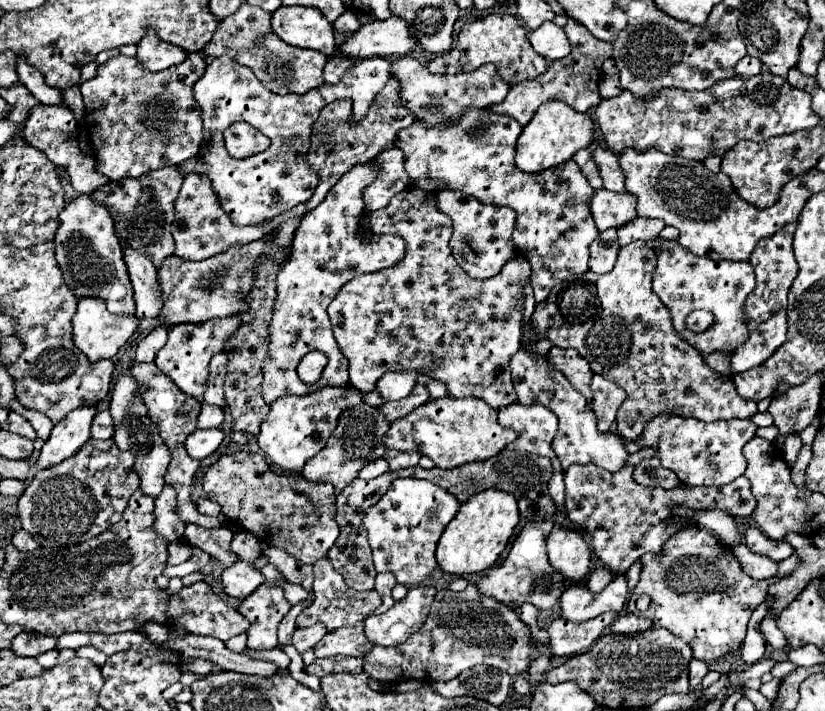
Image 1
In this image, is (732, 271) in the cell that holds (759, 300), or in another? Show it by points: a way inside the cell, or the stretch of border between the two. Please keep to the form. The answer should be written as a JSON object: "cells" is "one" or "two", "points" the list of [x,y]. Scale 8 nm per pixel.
{"cells":"two","points":[[732,353],[738,351],[750,339],[750,325],[746,319],[746,299],[751,295],[751,292],[754,292],[756,276],[749,261]]}

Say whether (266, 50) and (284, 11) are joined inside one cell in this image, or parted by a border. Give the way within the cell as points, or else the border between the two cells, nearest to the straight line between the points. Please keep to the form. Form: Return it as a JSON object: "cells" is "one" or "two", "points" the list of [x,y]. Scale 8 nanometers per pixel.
{"cells":"two","points":[[272,33],[275,33],[283,42],[291,46],[318,50],[329,58]]}

